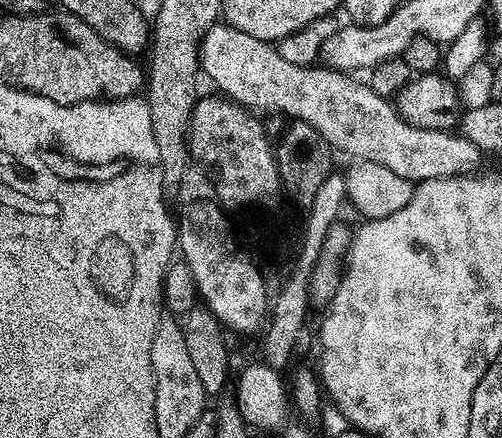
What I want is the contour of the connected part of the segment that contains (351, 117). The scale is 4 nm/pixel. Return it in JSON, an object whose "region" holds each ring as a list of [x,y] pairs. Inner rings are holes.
{"region":[[[217,22],[199,42],[200,49],[200,70],[213,83],[217,92],[223,93],[227,98],[233,99],[240,106],[248,108],[253,113],[265,113],[264,111],[280,110],[282,114],[288,115],[292,119],[301,119],[310,125],[314,125],[314,129],[318,129],[318,133],[322,133],[324,140],[331,145],[337,152],[345,151],[348,155],[353,155],[351,158],[356,161],[365,163],[377,163],[378,165],[386,165],[386,169],[391,169],[392,172],[398,173],[398,177],[406,177],[413,181],[423,181],[426,179],[445,179],[446,177],[454,177],[455,175],[470,175],[477,170],[476,167],[482,159],[482,152],[475,147],[470,141],[466,141],[462,135],[453,133],[451,130],[435,131],[434,129],[418,129],[414,125],[410,125],[396,111],[395,106],[389,100],[383,99],[378,93],[374,93],[374,89],[367,83],[359,83],[359,78],[353,77],[351,74],[343,71],[336,71],[322,65],[309,65],[302,67],[294,65],[294,61],[286,61],[286,57],[280,55],[279,50],[273,44],[266,41],[258,41],[258,37],[250,37],[250,33],[242,33],[242,29],[234,29],[229,27],[227,23]]]}

